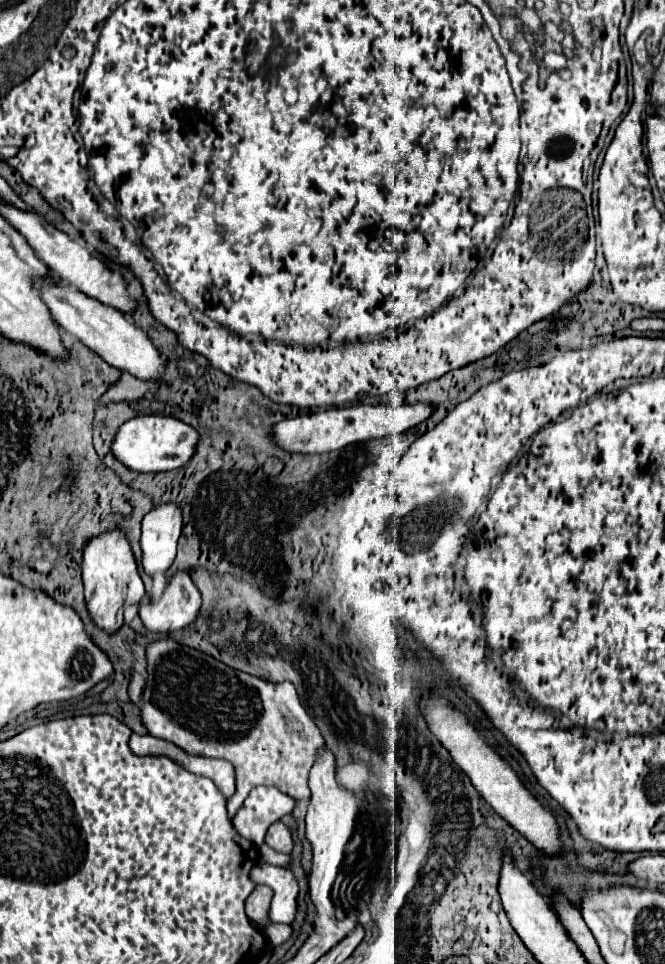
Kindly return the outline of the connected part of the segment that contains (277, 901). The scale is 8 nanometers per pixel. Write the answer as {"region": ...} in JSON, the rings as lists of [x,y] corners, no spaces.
{"region":[[[260,863],[252,871],[252,879],[256,879],[256,883],[268,885],[274,891],[274,899],[272,899],[272,907],[270,907],[270,919],[274,923],[290,925],[296,917],[298,891],[300,891],[298,881],[292,875],[292,871]]]}

